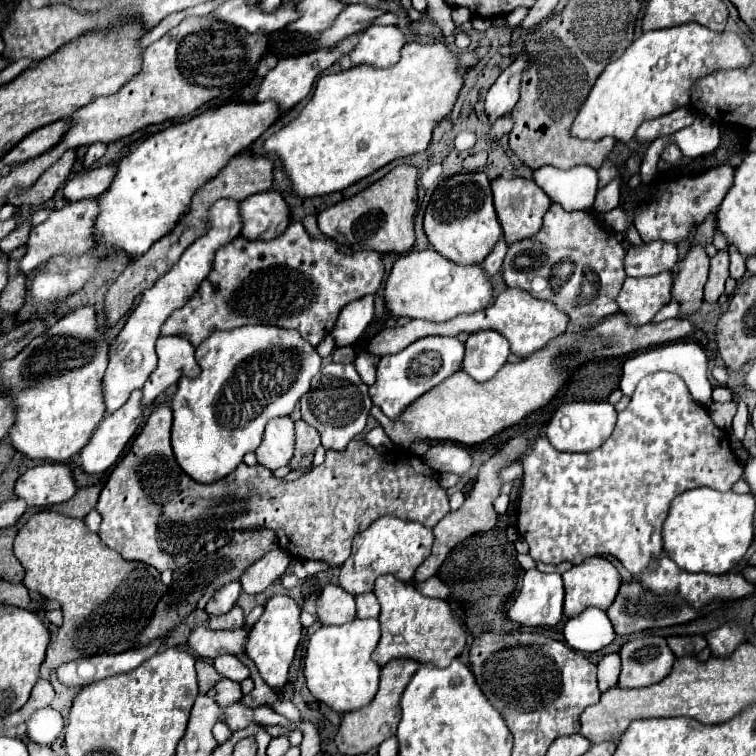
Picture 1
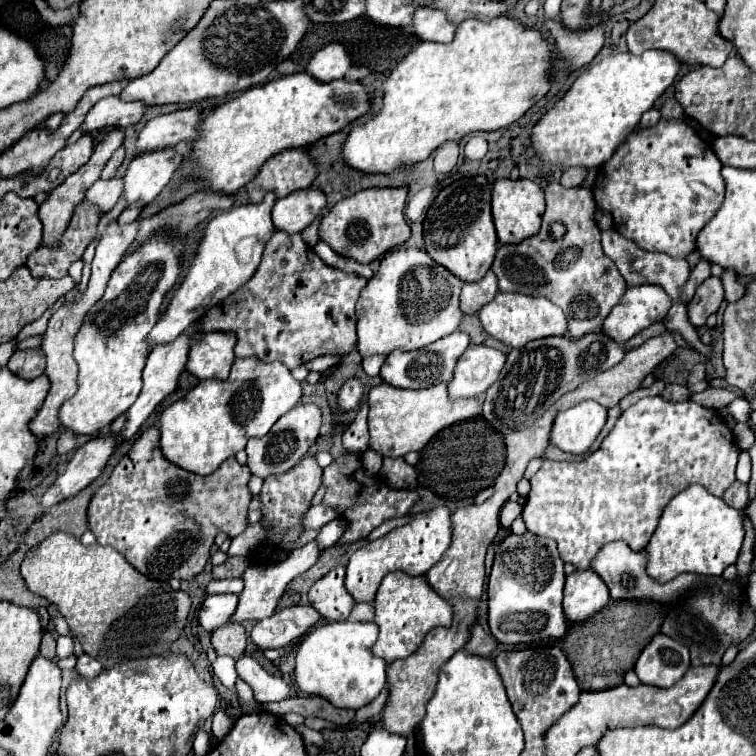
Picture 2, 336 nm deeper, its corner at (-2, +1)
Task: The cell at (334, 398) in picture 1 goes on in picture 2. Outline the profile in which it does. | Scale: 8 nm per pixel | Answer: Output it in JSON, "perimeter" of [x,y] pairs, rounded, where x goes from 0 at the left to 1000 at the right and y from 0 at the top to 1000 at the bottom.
{"perimeter":[[[463,501],[463,504],[458,504],[458,507],[452,509],[452,515],[450,515],[447,522],[444,522],[447,538],[450,538],[452,544],[468,544],[468,541],[474,541],[474,536],[476,536],[476,530],[479,530],[479,522],[481,522],[479,507],[476,507],[474,501]]]}

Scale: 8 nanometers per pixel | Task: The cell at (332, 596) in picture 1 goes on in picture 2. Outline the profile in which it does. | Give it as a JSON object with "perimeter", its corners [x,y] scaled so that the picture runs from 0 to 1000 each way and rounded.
{"perimeter":[[[447,747],[423,769],[418,769],[407,784],[410,800],[431,821],[455,821],[468,803],[468,792],[455,776],[455,761],[458,753]]]}

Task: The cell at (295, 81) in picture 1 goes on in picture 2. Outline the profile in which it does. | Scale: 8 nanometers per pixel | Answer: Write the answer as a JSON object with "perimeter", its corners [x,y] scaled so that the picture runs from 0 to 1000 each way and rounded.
{"perimeter":[[[437,57],[415,70],[407,83],[407,97],[413,97],[423,107],[442,107],[458,99],[466,81],[460,78],[460,67],[452,57]]]}

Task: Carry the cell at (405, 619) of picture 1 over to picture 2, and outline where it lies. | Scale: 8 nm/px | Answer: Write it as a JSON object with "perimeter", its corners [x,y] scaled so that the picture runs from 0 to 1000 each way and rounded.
{"perimeter":[[[513,758],[505,766],[495,806],[495,824],[503,829],[503,840],[492,861],[511,877],[545,866],[569,832],[593,829],[593,824],[598,824],[598,800],[566,774],[563,763],[542,763],[537,758]]]}

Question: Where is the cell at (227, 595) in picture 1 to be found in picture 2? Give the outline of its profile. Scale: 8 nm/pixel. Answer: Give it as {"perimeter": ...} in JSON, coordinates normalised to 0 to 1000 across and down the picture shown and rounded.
{"perimeter":[[[275,787],[267,798],[262,821],[275,837],[280,837],[304,821],[307,811],[312,808],[312,800],[315,800],[312,787]]]}

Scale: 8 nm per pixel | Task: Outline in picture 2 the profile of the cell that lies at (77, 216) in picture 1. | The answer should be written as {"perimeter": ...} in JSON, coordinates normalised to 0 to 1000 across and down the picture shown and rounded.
{"perimeter":[[[233,194],[180,208],[164,231],[164,258],[169,271],[183,263],[198,269],[222,245],[230,226],[238,221],[238,210],[243,210],[243,205]]]}

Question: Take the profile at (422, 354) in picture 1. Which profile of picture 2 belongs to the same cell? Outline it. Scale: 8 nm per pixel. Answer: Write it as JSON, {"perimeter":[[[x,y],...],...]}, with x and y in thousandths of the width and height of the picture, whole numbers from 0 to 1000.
{"perimeter":[[[601,438],[590,446],[585,446],[582,451],[563,456],[561,462],[550,462],[550,464],[519,464],[503,491],[503,499],[516,507],[519,512],[529,512],[529,515],[561,515],[577,507],[593,507],[598,501],[598,491],[603,478],[608,475],[608,470],[616,464],[622,454],[622,446],[611,438]]]}

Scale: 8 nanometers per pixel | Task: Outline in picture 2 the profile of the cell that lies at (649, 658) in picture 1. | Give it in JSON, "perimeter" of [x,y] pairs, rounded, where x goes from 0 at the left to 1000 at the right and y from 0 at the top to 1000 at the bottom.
{"perimeter":[[[870,837],[847,864],[841,874],[841,893],[852,906],[865,906],[865,909],[889,909],[894,901],[905,896],[905,890],[913,882],[913,864],[910,858]]]}

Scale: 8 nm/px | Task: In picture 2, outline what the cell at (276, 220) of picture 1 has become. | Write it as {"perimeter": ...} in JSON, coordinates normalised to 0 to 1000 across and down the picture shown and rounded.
{"perimeter":[[[399,250],[368,263],[360,276],[362,300],[378,308],[402,306],[431,274],[431,258],[423,250]]]}

